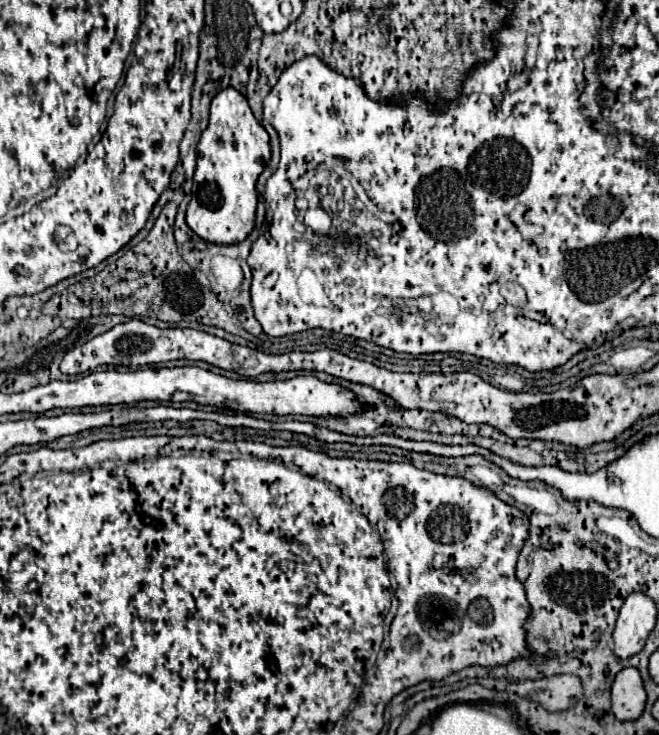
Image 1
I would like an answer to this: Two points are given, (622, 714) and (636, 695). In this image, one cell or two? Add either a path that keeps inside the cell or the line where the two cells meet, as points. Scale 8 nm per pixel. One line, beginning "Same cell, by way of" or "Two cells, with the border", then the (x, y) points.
Same cell, by way of (630, 714)

